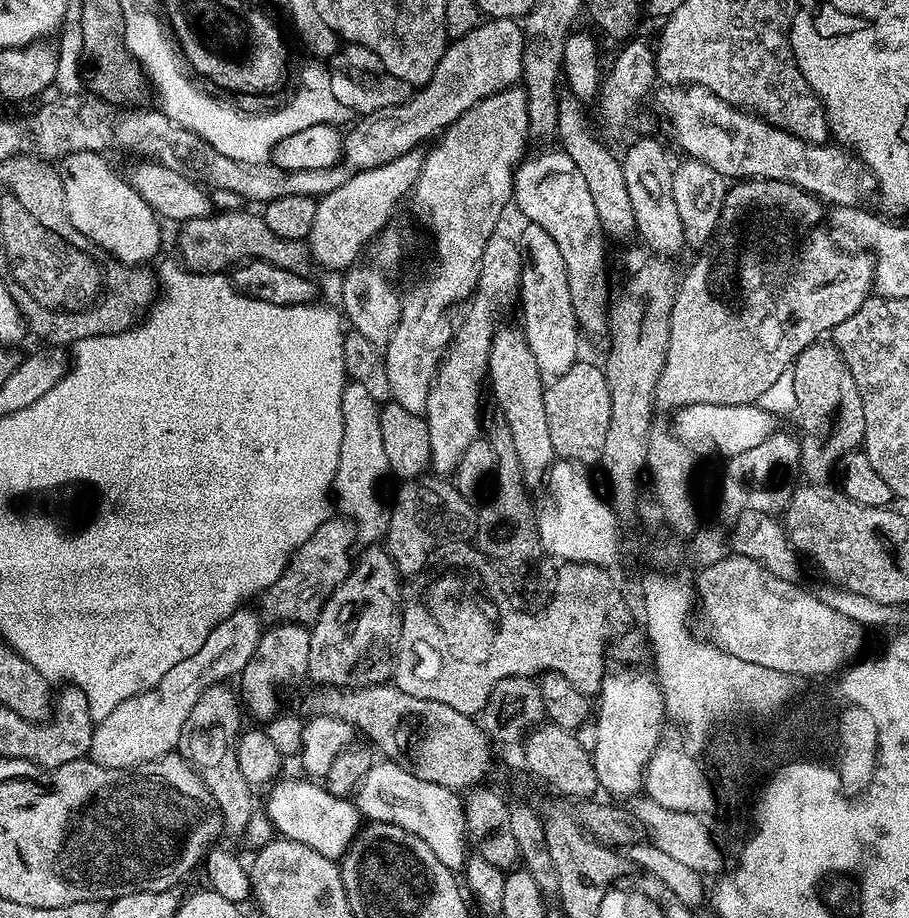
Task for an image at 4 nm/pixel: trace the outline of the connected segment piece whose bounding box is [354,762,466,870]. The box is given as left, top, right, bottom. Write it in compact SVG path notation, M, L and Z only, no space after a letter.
M376 762L355 788L354 807L365 821L397 824L402 826L402 830L410 830L410 834L418 834L418 838L438 854L442 866L453 870L465 867L464 805L453 789L414 778L414 774L394 763Z

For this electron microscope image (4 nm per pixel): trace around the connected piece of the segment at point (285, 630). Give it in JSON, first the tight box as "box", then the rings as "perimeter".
{"box":[238,623,310,722],"perimeter":[[[273,623],[260,635],[258,650],[254,650],[254,658],[246,662],[244,671],[238,677],[238,696],[243,707],[260,722],[267,722],[281,711],[280,679],[287,674],[288,668],[307,669],[310,658],[310,631],[305,625],[298,623]]]}

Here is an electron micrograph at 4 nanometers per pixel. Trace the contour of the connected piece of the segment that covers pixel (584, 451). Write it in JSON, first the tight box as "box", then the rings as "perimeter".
{"box":[545,362,610,466],"perimeter":[[[578,362],[566,370],[566,374],[555,377],[545,387],[546,427],[550,430],[550,442],[554,446],[557,457],[561,460],[574,460],[581,466],[595,465],[602,454],[602,446],[606,446],[606,430],[610,430],[610,386],[604,377],[603,367],[599,363],[584,364]]]}

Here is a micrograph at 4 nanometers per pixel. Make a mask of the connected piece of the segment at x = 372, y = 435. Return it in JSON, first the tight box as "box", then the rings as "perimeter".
{"box":[334,382,389,542],"perimeter":[[[351,382],[342,390],[342,450],[338,454],[338,470],[334,481],[334,504],[356,526],[356,535],[364,542],[380,542],[388,535],[386,504],[376,493],[376,480],[389,475],[386,450],[382,446],[381,405],[370,393]]]}

